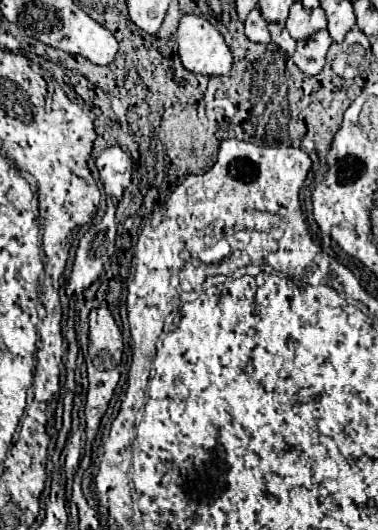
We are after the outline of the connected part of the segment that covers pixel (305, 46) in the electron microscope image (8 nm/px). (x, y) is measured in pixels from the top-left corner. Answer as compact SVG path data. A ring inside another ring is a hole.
M319 30L317 34L299 40L297 50L291 58L299 66L299 70L303 70L309 76L315 76L325 66L325 56L327 56L327 50L329 50L331 42L333 40L331 40L329 32Z

